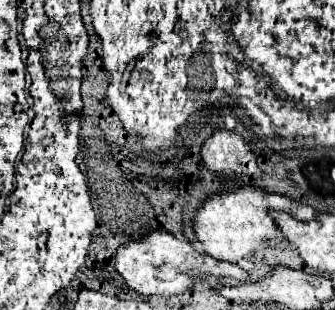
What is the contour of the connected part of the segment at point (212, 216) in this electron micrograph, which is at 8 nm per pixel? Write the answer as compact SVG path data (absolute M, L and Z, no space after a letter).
M238 188L220 196L210 196L202 208L198 210L194 218L194 230L196 238L202 242L204 252L210 254L216 260L238 264L240 260L254 260L254 254L258 250L276 246L284 240L280 228L276 226L274 218L270 216L270 210L282 210L298 220L310 222L316 218L316 212L310 206L304 206L302 202L296 202L288 196L280 194L268 194L258 188Z

